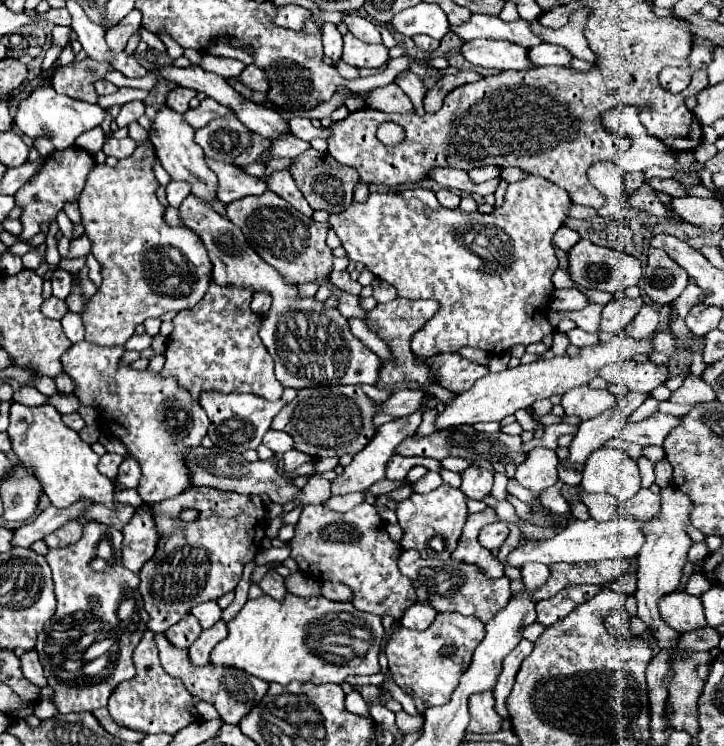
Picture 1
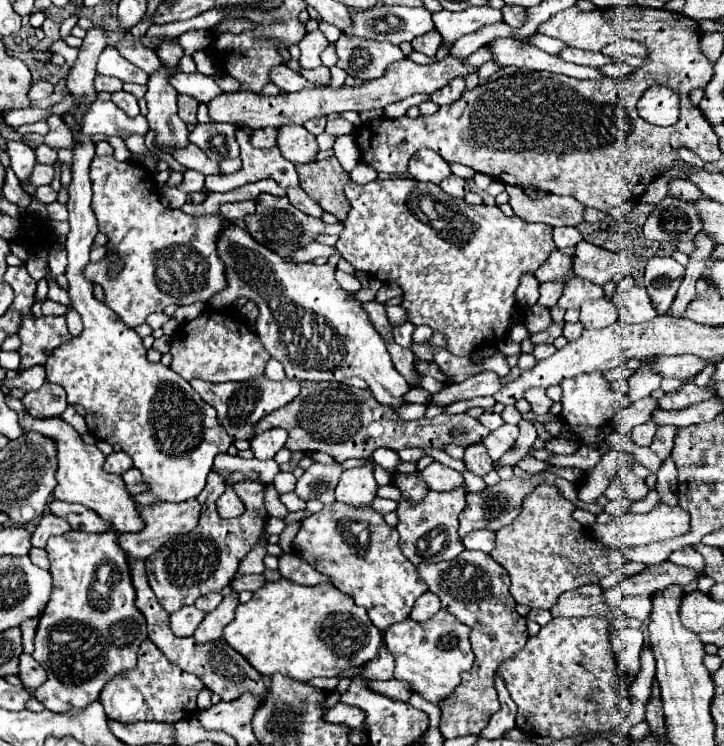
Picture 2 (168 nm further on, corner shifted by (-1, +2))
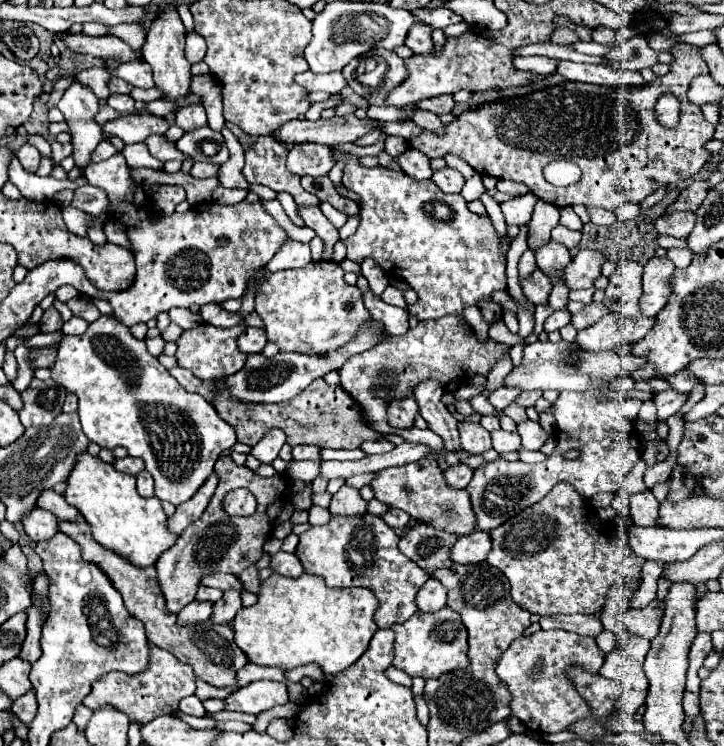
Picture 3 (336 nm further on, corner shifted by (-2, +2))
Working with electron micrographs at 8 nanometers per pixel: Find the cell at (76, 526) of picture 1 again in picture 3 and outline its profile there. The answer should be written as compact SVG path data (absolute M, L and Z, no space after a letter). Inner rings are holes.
M34 508L26 516L22 516L24 532L34 540L48 540L48 536L54 536L58 532L58 518L52 516L52 512L44 512L42 508Z

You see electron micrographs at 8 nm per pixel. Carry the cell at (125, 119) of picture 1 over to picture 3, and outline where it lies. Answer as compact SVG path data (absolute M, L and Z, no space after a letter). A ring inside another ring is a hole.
M110 94L108 100L106 100L106 104L108 104L110 108L118 110L120 114L134 114L134 110L136 110L134 100L132 100L132 96L128 96L128 94Z

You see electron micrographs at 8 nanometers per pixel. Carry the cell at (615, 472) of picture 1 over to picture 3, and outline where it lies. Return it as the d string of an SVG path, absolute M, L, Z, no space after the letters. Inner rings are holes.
M650 490L630 496L630 516L636 526L644 526L644 528L660 528L662 526L658 522L660 502L654 498L654 494Z

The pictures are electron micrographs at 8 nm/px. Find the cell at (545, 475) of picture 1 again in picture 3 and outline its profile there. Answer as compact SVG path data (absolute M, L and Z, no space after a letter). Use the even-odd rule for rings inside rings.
M556 484L546 498L520 512L520 520L508 520L488 532L492 538L492 550L486 562L504 572L510 580L510 594L514 602L530 614L598 614L604 608L608 590L614 582L628 584L632 590L640 588L644 558L632 552L626 532L626 524L620 522L620 536L610 536L608 524L602 524L596 518L594 510L584 502L572 484Z

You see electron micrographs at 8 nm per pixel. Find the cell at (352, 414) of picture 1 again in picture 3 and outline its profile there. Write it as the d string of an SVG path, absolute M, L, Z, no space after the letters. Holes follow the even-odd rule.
M224 378L214 380L216 382L216 396L212 400L216 412L226 420L238 436L238 442L242 444L258 444L264 434L272 428L280 428L286 434L286 442L290 446L298 444L312 444L320 448L334 448L334 450L352 450L360 448L366 440L380 440L382 434L372 432L366 424L360 424L360 412L352 400L348 400L348 394L340 386L328 386L324 380L314 380L308 388L304 388L296 398L290 402L280 404L244 404L238 402L230 390Z

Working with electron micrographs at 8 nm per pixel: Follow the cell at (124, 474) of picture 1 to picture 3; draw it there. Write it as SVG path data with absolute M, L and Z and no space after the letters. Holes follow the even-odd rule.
M146 470L140 472L140 476L136 476L136 480L138 480L138 494L142 498L150 498L154 492L154 480L152 480L150 472L146 472Z

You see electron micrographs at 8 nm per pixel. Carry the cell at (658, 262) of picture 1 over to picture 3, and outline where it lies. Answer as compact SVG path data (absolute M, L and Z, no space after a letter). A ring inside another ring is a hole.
M652 258L644 264L640 296L640 310L644 316L654 318L656 312L660 312L660 308L668 302L672 272L674 264L668 258Z

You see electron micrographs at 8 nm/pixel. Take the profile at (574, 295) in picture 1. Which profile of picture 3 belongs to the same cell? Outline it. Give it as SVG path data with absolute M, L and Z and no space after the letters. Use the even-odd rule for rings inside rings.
M538 268L528 278L518 278L518 284L520 284L522 294L526 296L526 300L536 304L536 306L544 304L550 296L550 290L552 290L552 284L544 276L544 272L540 272Z

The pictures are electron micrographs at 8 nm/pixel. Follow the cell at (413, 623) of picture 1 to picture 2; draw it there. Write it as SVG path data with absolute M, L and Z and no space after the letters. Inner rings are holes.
M425 592L423 596L419 596L419 600L415 602L413 610L411 610L411 620L417 620L417 622L423 622L423 620L429 620L431 616L435 616L437 612L441 610L441 604L439 604L439 598L431 592Z

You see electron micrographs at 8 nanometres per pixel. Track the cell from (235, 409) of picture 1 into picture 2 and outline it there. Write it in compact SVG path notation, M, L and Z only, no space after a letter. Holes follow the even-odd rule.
M267 376L263 380L249 380L249 382L221 382L221 384L211 384L203 380L189 380L189 384L195 388L195 392L217 410L217 420L219 424L227 430L229 436L235 440L251 440L255 438L255 426L257 422L271 414L273 410L289 404L297 394L299 394L299 380L283 380L283 382L273 382Z

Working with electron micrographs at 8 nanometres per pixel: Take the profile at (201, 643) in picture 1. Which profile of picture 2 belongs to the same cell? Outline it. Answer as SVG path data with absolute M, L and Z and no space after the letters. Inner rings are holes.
M237 592L225 594L219 608L215 608L215 612L207 614L203 618L203 622L199 624L199 628L195 630L195 634L193 634L195 642L197 644L207 644L207 642L219 640L221 634L223 634L223 628L233 622L233 614L235 614L237 604L239 604L239 594Z

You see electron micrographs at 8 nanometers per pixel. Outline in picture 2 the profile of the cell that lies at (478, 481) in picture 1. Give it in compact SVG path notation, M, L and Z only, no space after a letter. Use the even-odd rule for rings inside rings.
M473 444L471 448L467 448L463 462L465 462L465 466L467 466L469 472L473 472L473 474L477 474L481 478L487 476L493 470L493 460L487 454L487 450L485 450L483 444Z

